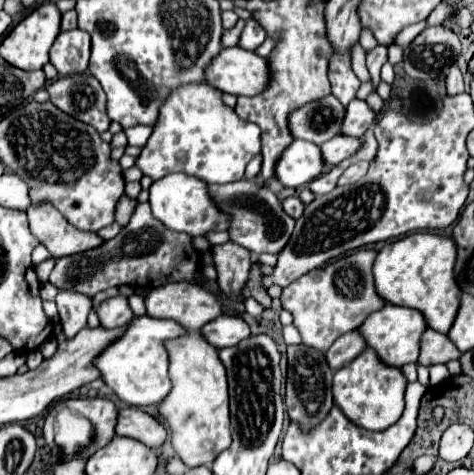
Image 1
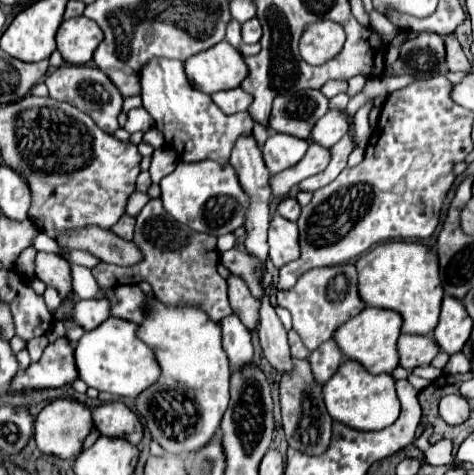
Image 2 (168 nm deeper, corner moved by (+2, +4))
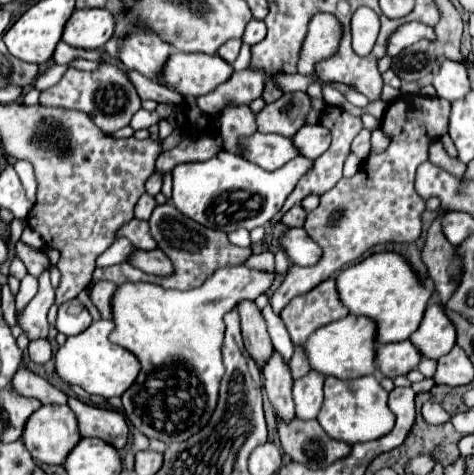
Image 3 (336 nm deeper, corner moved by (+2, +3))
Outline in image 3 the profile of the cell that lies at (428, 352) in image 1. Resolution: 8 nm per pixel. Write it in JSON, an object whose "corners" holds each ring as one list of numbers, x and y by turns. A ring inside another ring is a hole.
{"corners":[[411,340,381,344,377,348,377,368,389,378,409,374,419,366,421,360,423,354,417,350,417,346,413,346]]}

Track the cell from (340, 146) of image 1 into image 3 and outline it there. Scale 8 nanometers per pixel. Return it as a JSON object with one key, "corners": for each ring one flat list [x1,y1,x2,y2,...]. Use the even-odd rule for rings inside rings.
{"corners":[[221,150,211,160,179,164,173,168,171,202,181,214,193,218,195,222,201,222,203,226,221,232,233,232,237,228,253,230,271,222,271,218,281,210,283,202,297,186,299,178,305,176,311,168,313,160,297,156,283,168,267,172,241,156]]}

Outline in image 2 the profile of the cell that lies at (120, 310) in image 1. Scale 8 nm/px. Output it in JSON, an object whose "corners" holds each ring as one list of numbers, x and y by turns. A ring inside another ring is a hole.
{"corners":[[81,299,75,305,69,321,73,325,83,327,85,331,91,331,97,325,101,325,107,317,109,317,109,301,107,299,99,299,99,301,95,301,95,299]]}

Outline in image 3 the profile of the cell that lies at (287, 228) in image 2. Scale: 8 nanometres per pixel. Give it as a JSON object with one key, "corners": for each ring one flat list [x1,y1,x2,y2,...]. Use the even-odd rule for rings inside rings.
{"corners":[[287,228,279,236,279,248,295,266,311,266,321,258,321,248,305,234,303,228]]}

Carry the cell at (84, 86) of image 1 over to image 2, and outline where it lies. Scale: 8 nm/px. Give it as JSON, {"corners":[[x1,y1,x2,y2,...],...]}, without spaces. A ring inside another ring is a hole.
{"corners":[[65,65,57,67,49,77,45,77,45,85,49,87,49,95,57,101,67,101,77,109,85,111,105,133,115,133,119,129,117,117,123,111,123,97,121,91,109,81,101,69,95,65]]}

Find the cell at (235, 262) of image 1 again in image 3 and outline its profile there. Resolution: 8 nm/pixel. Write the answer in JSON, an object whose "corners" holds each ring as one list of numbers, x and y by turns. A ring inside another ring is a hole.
{"corners":[[251,300,239,302,235,310,241,316,241,332,243,332,245,348,253,356,257,366,263,368,265,358,269,358,269,354,273,352,273,344,269,340,269,332,267,332,263,312]]}

